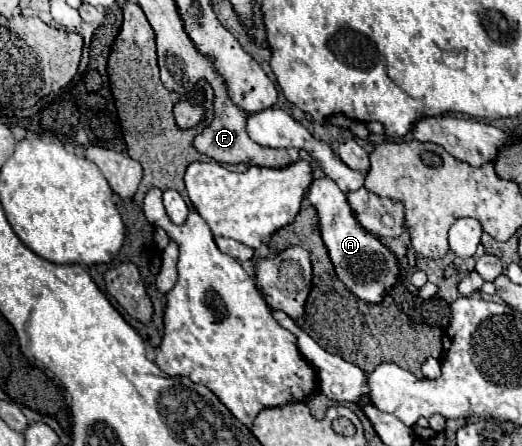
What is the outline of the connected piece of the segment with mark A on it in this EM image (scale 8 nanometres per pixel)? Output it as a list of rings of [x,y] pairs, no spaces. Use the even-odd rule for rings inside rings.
[[[325,176],[325,178],[313,180],[307,196],[309,196],[309,202],[317,210],[321,238],[333,262],[337,280],[343,282],[343,286],[351,294],[355,294],[359,300],[369,304],[381,304],[385,294],[389,294],[389,290],[401,280],[399,260],[395,252],[387,244],[383,244],[375,234],[369,234],[357,222],[345,192],[341,192],[339,186],[331,178]]]

